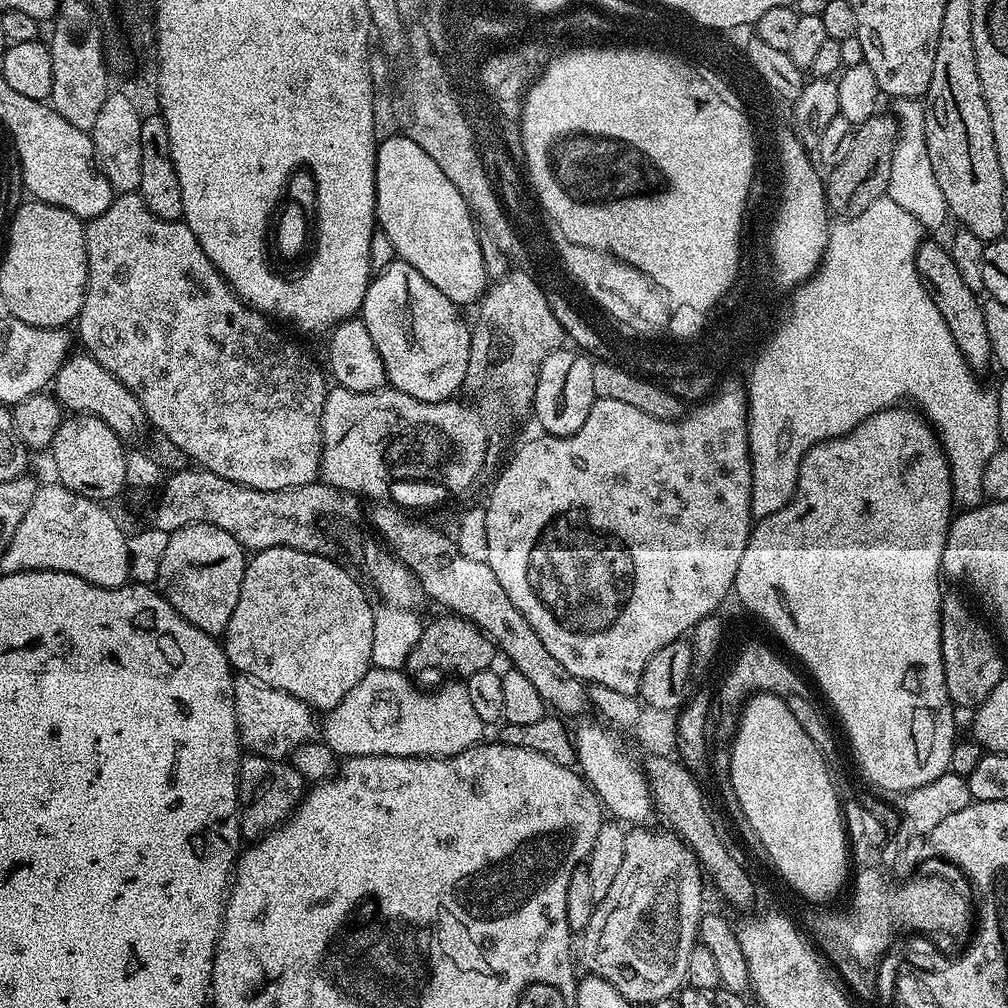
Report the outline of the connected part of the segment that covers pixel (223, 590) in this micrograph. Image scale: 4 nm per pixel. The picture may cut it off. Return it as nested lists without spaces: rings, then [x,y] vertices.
[[[191,524],[169,535],[166,551],[162,553],[162,566],[158,566],[156,584],[160,595],[170,602],[183,620],[190,622],[190,626],[208,636],[220,638],[226,626],[230,626],[230,614],[234,614],[234,606],[238,606],[245,563],[246,550],[233,536],[226,534],[226,530],[213,524]]]

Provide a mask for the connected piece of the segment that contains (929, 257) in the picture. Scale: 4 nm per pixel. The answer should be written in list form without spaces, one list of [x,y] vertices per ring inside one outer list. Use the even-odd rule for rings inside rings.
[[[921,243],[916,252],[916,269],[924,283],[925,290],[930,294],[934,306],[938,306],[938,314],[942,314],[942,322],[950,330],[950,338],[954,338],[954,346],[966,358],[972,371],[980,374],[987,364],[993,363],[990,350],[990,338],[986,334],[986,318],[984,317],[984,305],[981,297],[966,286],[965,279],[958,272],[949,249],[943,244]]]

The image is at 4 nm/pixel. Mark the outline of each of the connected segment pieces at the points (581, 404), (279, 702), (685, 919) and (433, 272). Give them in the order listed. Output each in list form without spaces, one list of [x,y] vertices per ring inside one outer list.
[[[568,346],[557,348],[556,351],[548,355],[546,362],[542,362],[540,373],[538,374],[538,386],[532,399],[531,411],[536,412],[537,422],[544,427],[541,429],[549,436],[573,436],[578,430],[582,430],[582,422],[586,422],[594,402],[598,399],[594,390],[593,361],[583,351],[573,351],[571,352]]]
[[[237,675],[232,682],[234,690],[234,710],[240,731],[241,745],[253,756],[264,756],[273,762],[291,757],[299,744],[309,743],[317,735],[313,709],[298,698],[286,694],[277,688],[258,682],[253,676]]]
[[[636,826],[628,832],[626,838],[626,855],[622,861],[622,867],[618,869],[618,874],[614,877],[614,886],[610,886],[610,894],[606,894],[606,898],[598,901],[594,914],[590,918],[590,922],[584,927],[582,939],[584,939],[584,964],[588,967],[587,971],[591,975],[602,978],[606,982],[610,982],[618,990],[618,994],[622,994],[634,1006],[640,1004],[655,1005],[656,1001],[666,998],[667,996],[676,996],[686,984],[686,966],[690,962],[690,950],[694,950],[694,946],[698,942],[700,934],[700,918],[705,911],[704,908],[704,880],[700,877],[702,873],[702,865],[696,859],[696,853],[688,847],[685,841],[679,838],[671,838],[667,840],[664,836],[659,836],[656,832],[651,832],[651,827]]]
[[[403,134],[395,135],[385,140],[383,137],[376,145],[376,223],[379,231],[394,242],[397,257],[414,266],[430,286],[438,286],[438,290],[457,306],[475,305],[485,295],[490,277],[482,262],[478,224],[473,211],[438,163],[418,143]]]

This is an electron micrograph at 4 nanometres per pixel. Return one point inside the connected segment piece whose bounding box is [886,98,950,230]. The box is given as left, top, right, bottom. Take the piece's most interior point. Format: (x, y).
(912, 185)

